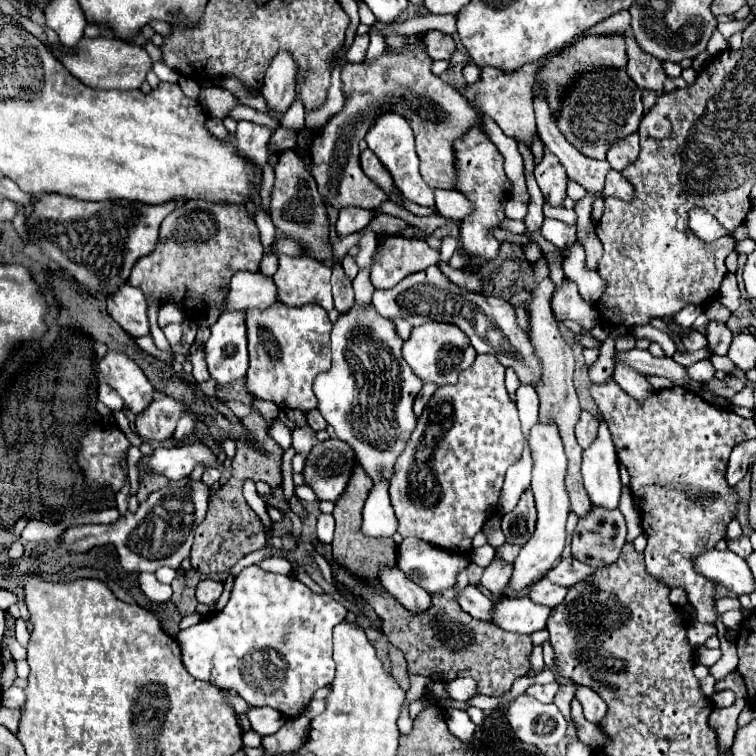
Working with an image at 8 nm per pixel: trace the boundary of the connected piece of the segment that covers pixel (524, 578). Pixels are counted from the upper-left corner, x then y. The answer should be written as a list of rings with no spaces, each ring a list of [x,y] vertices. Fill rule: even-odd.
[[[552,420],[536,422],[530,430],[528,446],[534,460],[532,492],[534,492],[536,508],[538,508],[538,522],[536,522],[536,530],[532,538],[522,546],[518,558],[514,560],[514,574],[510,580],[510,588],[518,592],[524,592],[530,584],[544,578],[544,574],[560,560],[560,554],[566,544],[566,518],[570,514],[570,498],[564,484],[568,460],[566,460],[564,446],[558,434],[558,426]]]

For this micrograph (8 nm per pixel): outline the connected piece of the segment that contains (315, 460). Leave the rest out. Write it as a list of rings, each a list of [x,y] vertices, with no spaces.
[[[328,438],[310,450],[302,476],[318,500],[336,500],[346,488],[354,460],[356,456],[348,444]]]

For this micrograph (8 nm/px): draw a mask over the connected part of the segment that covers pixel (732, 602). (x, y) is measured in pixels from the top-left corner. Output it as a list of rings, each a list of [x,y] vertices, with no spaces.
[[[726,596],[726,598],[718,598],[718,600],[714,602],[716,626],[720,628],[720,632],[724,632],[724,630],[726,630],[726,628],[724,628],[724,624],[722,624],[722,614],[724,614],[724,612],[728,612],[728,610],[732,610],[732,608],[740,608],[740,610],[742,610],[742,606],[740,606],[738,598],[730,598],[730,596]]]

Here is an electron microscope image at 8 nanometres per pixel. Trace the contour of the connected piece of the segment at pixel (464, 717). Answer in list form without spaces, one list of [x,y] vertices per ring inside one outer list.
[[[450,710],[446,714],[446,724],[448,724],[448,730],[462,742],[470,742],[474,736],[474,730],[476,730],[476,726],[470,722],[468,714],[462,710]]]

